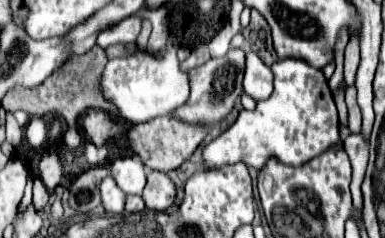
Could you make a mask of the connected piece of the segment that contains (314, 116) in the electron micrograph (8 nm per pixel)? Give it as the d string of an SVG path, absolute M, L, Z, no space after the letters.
M296 57L278 59L272 65L272 73L274 93L258 101L254 111L242 109L236 123L204 147L208 169L242 161L260 171L270 159L278 159L288 167L300 167L332 147L342 147L338 111L324 73Z

